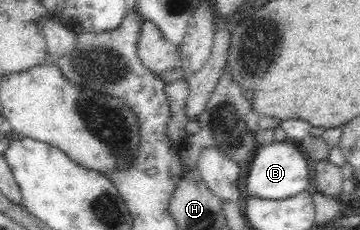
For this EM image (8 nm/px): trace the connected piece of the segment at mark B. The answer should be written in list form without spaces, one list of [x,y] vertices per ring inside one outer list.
[[[286,141],[261,146],[253,157],[252,164],[246,169],[245,192],[261,200],[284,200],[304,192],[309,185],[309,171],[312,163],[300,152],[294,143]]]

